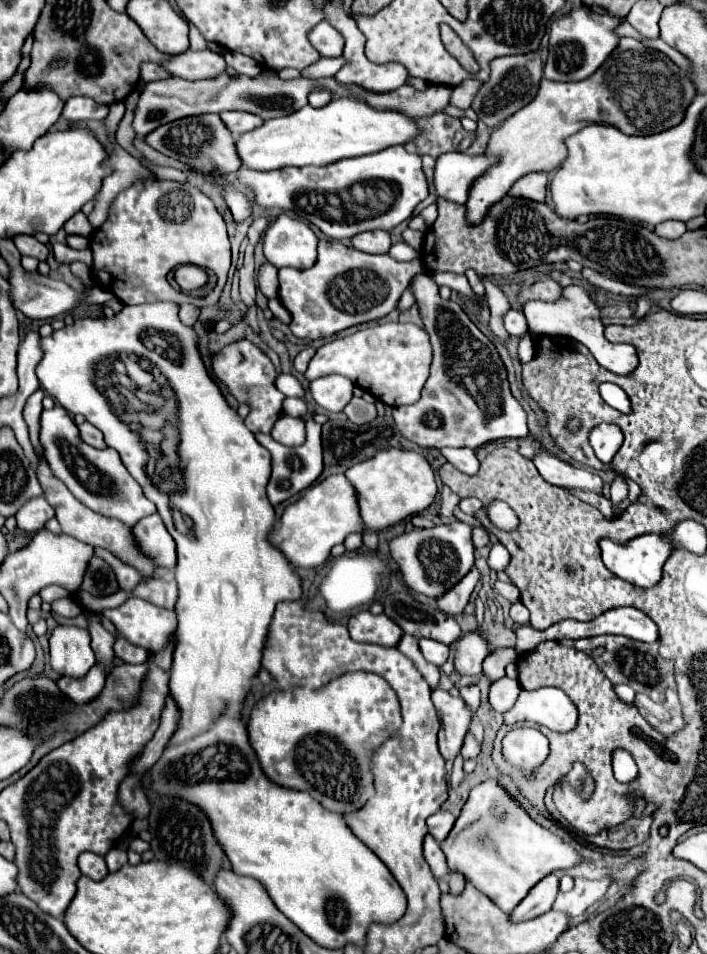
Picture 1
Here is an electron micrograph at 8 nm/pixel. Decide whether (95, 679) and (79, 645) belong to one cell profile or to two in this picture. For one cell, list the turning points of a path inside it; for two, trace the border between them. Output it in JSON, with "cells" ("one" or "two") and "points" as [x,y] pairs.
{"cells":"two","points":[[62,676],[82,679],[87,675],[89,669],[96,664]]}

